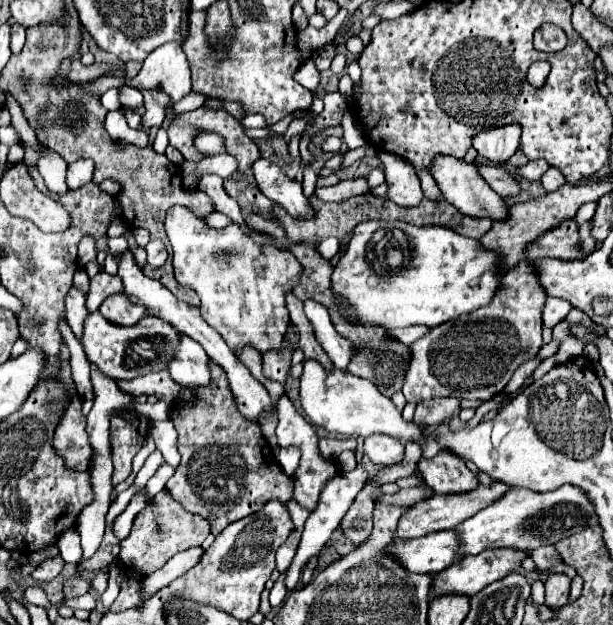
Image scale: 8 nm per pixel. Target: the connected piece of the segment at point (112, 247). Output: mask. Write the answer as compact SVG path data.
M123 236L117 238L109 238L108 248L110 254L117 262L116 256L126 251L126 239Z

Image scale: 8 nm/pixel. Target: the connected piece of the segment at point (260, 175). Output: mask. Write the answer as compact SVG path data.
M260 158L254 162L252 170L254 170L254 178L260 192L272 202L280 204L290 216L310 218L314 214L308 204L308 198L302 192L302 184L286 178L280 166Z

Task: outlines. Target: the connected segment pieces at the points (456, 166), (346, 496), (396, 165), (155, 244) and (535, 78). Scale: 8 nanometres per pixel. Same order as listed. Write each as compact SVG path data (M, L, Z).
M438 156L432 164L432 176L438 182L440 192L444 194L446 202L456 206L464 216L472 218L490 218L490 220L504 220L508 216L508 204L482 180L474 164L466 164L464 160L452 156Z
M356 466L352 472L340 472L336 474L336 478L332 478L332 482L328 482L328 486L324 486L324 490L320 492L320 502L316 506L316 510L308 516L306 524L304 524L304 532L302 532L302 540L300 540L300 546L298 546L298 552L286 572L286 580L284 580L284 586L288 592L292 592L300 580L300 572L304 568L304 564L308 562L308 558L312 558L314 554L318 554L324 544L330 540L332 532L340 526L340 518L348 512L348 506L352 506L354 502L354 496L362 490L364 486L364 480L366 480L366 470L362 466Z
M380 152L378 154L382 166L384 166L384 174L386 174L386 184L388 184L388 198L392 202L396 202L398 206L418 206L424 198L422 190L420 190L420 180L414 172L414 168L404 162L402 158L388 154L388 152Z
M150 240L146 246L146 254L148 254L148 264L154 268L160 268L166 262L166 246L162 240Z
M537 61L533 63L528 70L527 81L533 87L542 87L550 72L550 68L550 64L546 61Z

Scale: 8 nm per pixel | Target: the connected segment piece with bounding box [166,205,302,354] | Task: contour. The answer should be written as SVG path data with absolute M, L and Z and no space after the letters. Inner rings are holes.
M179 205L166 214L166 234L174 250L176 280L198 292L202 318L222 334L234 352L248 344L260 354L282 348L290 324L284 296L294 288L302 270L292 252L280 252L270 244L256 246L236 222L222 230L210 228Z

